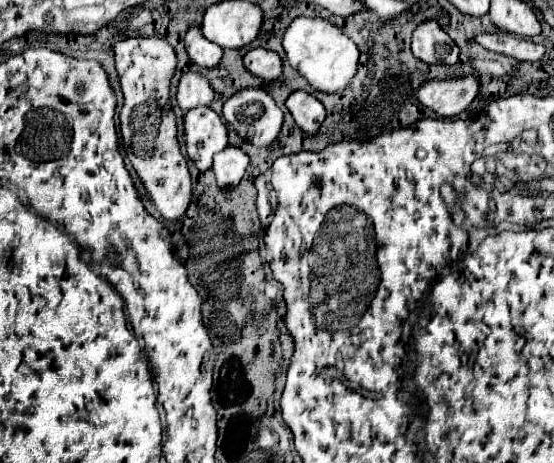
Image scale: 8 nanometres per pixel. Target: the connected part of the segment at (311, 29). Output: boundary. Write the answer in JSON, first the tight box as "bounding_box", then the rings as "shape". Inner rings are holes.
{"bounding_box":[283,17,359,93],"shape":[[[309,17],[293,19],[283,35],[283,49],[287,53],[289,65],[301,77],[305,77],[315,91],[321,93],[341,93],[357,73],[357,61],[359,61],[357,45],[325,19],[309,19]]]}

